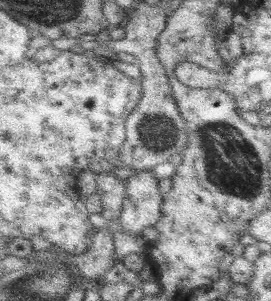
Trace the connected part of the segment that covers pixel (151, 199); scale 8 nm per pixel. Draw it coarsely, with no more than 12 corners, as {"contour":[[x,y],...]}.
{"contour":[[154,169],[128,178],[121,222],[139,235],[163,217]]}

